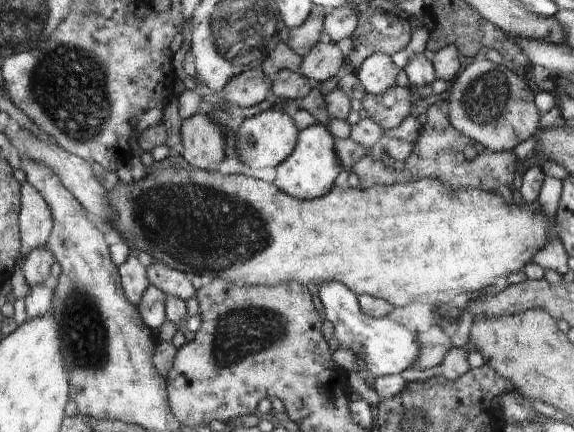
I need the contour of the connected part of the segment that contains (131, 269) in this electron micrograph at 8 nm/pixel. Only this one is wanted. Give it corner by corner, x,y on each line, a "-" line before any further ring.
130,254
120,270
124,295
133,305
138,306
142,294
150,285
148,277
146,277
146,264
141,257
134,257

